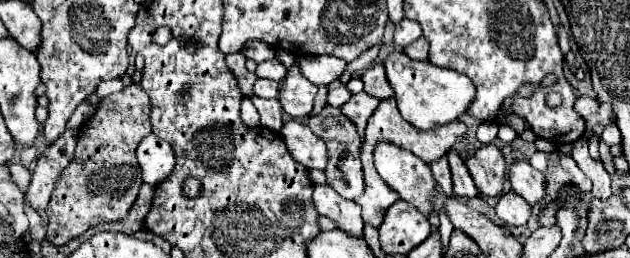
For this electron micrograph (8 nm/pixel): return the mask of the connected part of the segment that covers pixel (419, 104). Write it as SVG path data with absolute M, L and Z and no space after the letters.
M394 51L384 61L386 77L392 83L396 91L396 103L402 117L414 125L416 129L436 129L440 125L446 125L454 119L460 119L470 103L474 101L474 83L470 77L456 73L452 69L434 67L430 61L414 61L404 55L404 51Z

